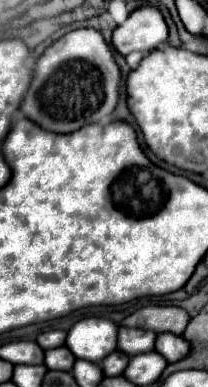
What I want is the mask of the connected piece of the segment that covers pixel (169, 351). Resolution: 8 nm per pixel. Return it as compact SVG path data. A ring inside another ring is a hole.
M162 332L156 338L156 352L160 352L168 362L178 362L188 356L188 342L184 340L184 336Z

